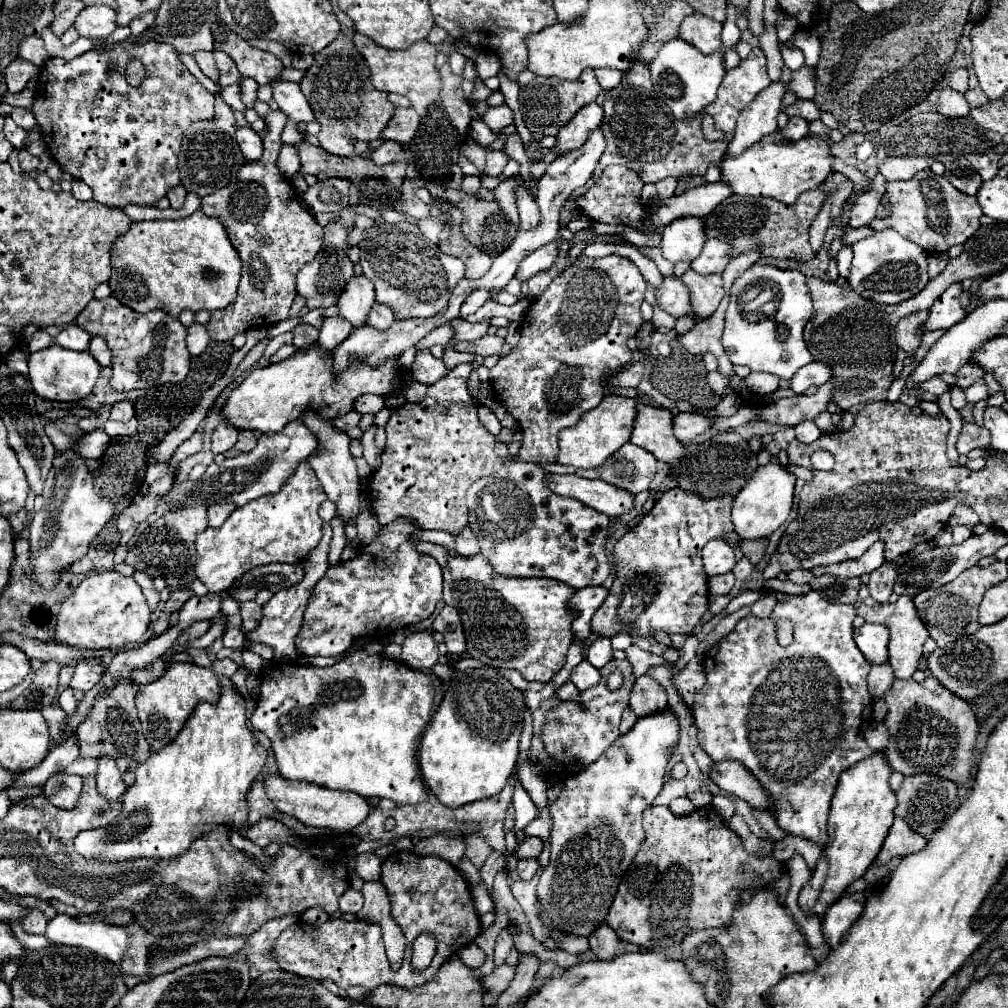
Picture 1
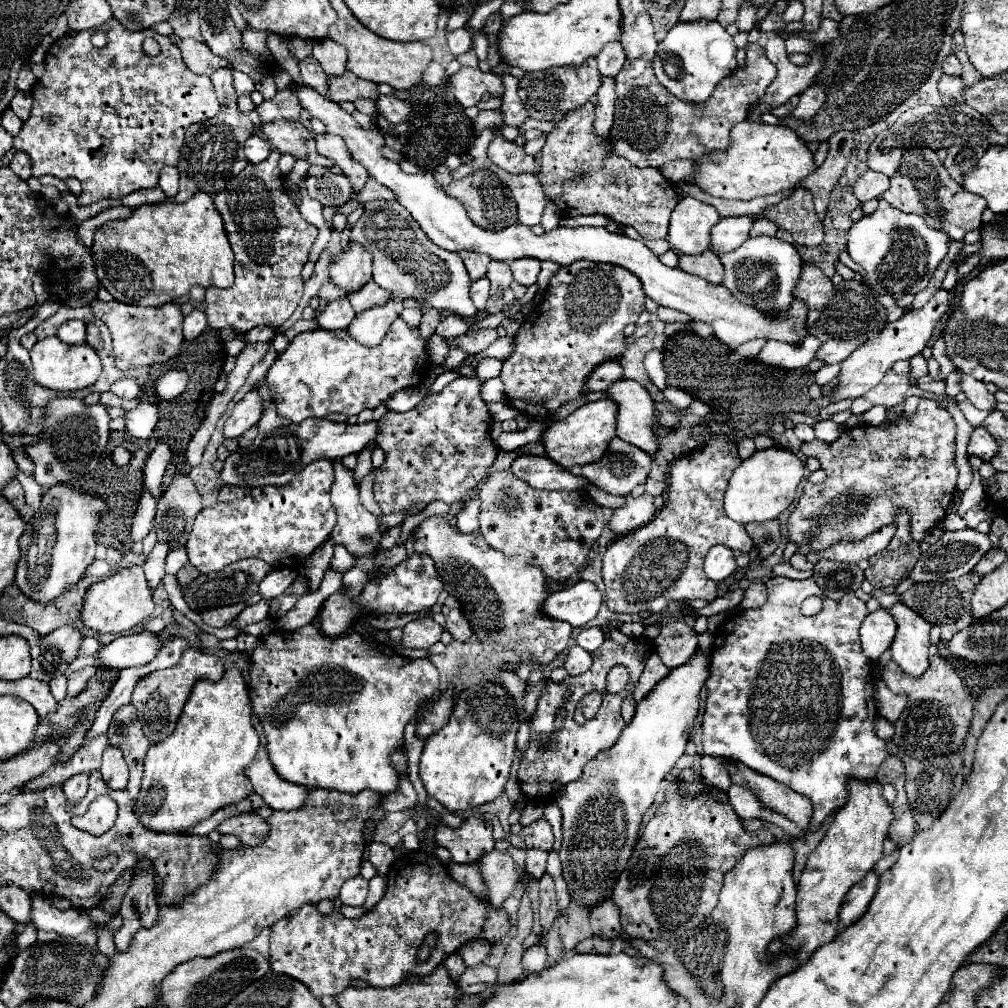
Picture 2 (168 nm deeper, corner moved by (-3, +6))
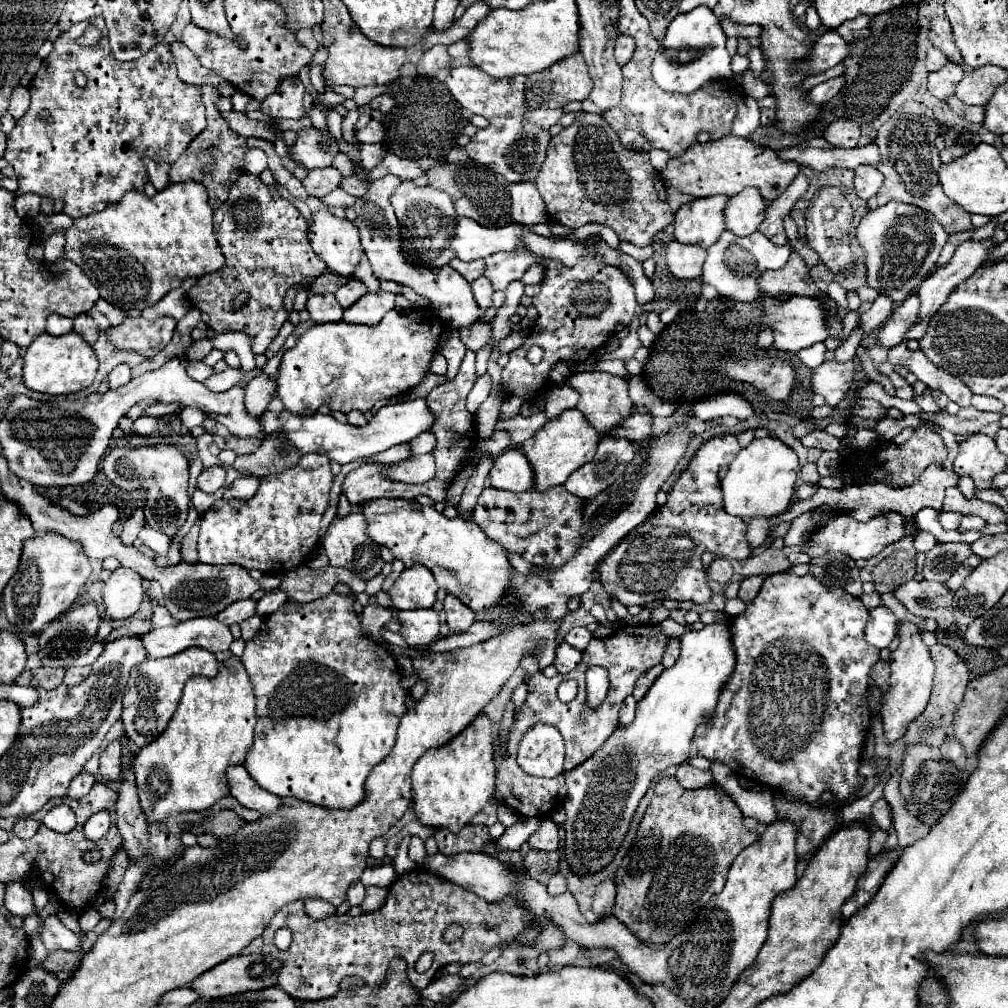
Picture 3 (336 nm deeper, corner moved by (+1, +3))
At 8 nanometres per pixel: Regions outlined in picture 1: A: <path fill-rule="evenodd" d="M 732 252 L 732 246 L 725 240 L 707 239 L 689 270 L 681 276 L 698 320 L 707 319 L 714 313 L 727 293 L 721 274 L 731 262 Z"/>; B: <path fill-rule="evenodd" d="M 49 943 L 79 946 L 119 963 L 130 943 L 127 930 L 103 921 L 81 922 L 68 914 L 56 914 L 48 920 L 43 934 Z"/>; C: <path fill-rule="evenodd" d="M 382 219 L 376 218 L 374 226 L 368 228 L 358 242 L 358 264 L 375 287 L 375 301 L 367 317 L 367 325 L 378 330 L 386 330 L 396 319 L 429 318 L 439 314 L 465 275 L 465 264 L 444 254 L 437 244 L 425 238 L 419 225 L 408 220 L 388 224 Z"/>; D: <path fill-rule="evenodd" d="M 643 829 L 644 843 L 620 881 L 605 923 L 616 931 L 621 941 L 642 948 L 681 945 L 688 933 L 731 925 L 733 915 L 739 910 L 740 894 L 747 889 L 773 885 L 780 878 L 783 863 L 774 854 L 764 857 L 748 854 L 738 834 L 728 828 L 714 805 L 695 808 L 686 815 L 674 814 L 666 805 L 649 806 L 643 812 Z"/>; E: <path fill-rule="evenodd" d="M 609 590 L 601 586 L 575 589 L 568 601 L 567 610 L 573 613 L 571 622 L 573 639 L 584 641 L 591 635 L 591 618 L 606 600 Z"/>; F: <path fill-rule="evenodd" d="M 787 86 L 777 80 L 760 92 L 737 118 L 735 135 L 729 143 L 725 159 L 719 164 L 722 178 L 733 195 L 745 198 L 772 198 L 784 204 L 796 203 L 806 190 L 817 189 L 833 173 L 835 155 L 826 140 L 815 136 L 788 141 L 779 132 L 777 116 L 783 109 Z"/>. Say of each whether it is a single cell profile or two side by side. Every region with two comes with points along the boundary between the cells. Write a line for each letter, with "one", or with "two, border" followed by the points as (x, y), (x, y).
A: two, border (691, 266), (697, 273), (703, 275), (710, 273), (720, 274)
B: one
C: two, border (375, 301), (387, 305), (397, 318)
D: one
E: one
F: two, border (778, 131), (767, 133), (738, 155), (725, 158)

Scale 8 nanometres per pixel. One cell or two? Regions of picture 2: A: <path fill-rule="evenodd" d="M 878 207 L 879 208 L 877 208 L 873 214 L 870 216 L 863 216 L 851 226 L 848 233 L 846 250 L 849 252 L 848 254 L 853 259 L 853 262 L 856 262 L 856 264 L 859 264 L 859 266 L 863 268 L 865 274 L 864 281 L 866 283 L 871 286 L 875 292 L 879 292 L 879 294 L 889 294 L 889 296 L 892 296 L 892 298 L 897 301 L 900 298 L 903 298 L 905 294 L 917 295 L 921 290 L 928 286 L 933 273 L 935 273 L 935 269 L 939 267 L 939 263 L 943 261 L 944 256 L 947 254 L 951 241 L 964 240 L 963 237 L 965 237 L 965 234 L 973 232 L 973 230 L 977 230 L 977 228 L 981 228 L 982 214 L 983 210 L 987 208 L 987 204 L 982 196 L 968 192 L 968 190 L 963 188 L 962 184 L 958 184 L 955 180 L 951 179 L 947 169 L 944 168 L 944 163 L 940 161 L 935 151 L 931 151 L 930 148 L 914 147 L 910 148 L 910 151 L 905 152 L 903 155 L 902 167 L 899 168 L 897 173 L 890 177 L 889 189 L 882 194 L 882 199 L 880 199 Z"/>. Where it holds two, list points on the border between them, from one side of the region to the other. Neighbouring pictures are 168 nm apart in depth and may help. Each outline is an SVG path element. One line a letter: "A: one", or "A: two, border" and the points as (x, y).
A: two, border (882, 199), (900, 210), (919, 215), (931, 227), (942, 231), (952, 240)

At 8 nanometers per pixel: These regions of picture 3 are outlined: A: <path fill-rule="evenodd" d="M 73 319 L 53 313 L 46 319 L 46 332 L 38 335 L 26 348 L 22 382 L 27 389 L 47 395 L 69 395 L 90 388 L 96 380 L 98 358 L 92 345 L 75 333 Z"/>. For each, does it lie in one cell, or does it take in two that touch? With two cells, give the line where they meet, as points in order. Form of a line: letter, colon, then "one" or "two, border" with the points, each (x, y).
A: two, border (72, 330), (58, 335), (45, 332)

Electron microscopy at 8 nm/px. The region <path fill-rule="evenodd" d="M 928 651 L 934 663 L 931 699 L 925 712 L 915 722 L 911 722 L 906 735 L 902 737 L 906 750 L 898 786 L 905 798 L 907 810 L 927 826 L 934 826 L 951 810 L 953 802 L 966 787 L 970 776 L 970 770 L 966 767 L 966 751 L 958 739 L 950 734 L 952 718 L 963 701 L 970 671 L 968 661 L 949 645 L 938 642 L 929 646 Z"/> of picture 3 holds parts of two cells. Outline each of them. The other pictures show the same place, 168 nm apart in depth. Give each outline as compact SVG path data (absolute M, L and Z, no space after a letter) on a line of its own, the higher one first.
M938 642L929 646L928 651L934 663L931 699L925 712L915 722L911 722L906 735L902 737L906 747L914 743L927 744L929 747L938 747L943 744L943 740L951 733L952 718L956 713L956 708L963 701L964 691L970 680L968 661L956 653L952 647Z
M951 734L938 747L929 747L923 743L914 743L906 747L898 786L905 798L907 810L927 826L937 824L939 819L951 810L953 802L966 787L970 776L970 770L966 767L967 762L965 749Z

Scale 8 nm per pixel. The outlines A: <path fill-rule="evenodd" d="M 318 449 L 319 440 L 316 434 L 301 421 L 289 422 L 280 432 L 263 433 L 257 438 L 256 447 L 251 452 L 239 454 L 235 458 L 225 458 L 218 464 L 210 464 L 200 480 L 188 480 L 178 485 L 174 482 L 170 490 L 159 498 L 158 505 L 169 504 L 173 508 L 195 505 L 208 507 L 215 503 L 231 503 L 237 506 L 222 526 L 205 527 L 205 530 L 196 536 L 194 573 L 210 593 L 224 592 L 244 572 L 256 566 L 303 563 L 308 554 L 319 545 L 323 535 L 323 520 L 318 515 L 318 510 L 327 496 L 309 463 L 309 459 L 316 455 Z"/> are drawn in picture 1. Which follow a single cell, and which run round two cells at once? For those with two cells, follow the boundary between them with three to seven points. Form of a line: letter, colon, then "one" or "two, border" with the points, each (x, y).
A: two, border (308, 462), (303, 461), (274, 493), (266, 493), (237, 507)

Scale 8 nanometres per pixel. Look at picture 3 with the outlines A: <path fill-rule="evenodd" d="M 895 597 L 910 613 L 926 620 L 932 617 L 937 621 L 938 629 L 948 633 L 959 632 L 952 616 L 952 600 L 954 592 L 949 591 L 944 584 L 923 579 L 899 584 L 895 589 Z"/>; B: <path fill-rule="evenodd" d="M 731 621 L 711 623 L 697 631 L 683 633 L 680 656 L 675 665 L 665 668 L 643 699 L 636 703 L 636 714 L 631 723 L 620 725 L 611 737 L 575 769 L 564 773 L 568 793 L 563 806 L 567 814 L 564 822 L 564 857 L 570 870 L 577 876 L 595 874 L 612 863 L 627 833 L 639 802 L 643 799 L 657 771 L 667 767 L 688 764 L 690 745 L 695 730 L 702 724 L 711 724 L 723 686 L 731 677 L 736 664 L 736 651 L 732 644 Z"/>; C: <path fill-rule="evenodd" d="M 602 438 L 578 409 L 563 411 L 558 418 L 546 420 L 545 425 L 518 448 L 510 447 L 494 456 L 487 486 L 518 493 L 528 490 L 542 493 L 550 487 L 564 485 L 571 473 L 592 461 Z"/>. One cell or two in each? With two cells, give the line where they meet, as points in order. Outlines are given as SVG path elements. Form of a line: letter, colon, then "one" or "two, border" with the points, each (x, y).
A: one
B: one
C: two, border (518, 447), (530, 465), (533, 480), (532, 489)

